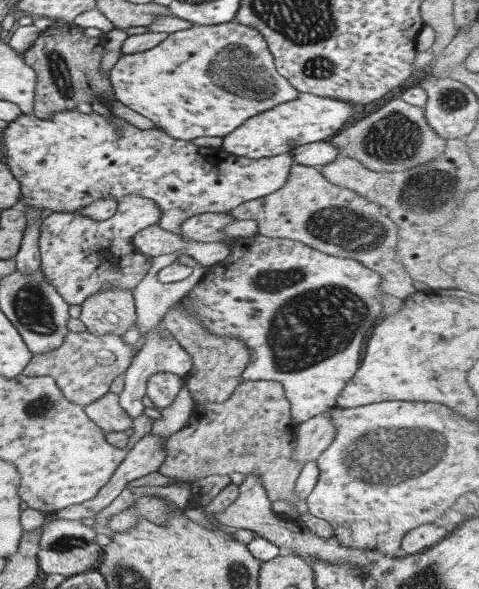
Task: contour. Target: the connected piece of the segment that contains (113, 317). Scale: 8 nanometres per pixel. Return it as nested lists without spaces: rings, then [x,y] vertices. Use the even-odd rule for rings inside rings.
[[[111,286],[92,294],[82,303],[80,320],[94,335],[116,333],[124,336],[137,324],[133,290]]]

